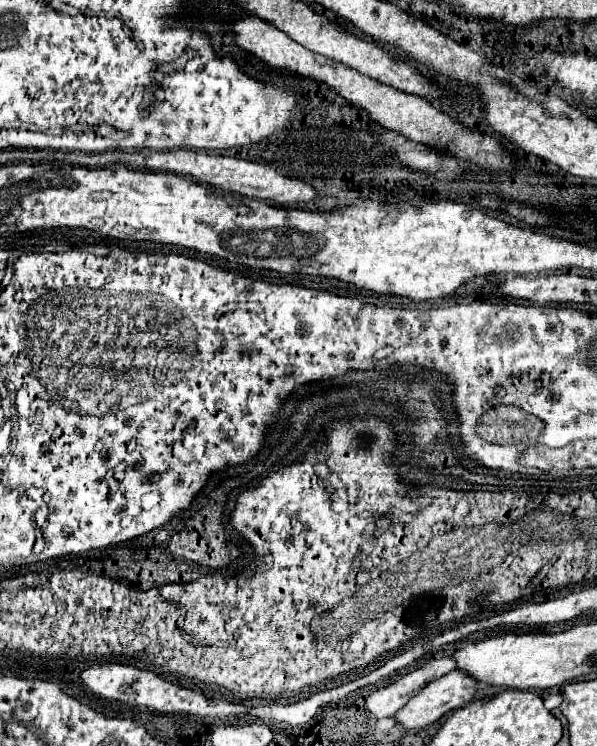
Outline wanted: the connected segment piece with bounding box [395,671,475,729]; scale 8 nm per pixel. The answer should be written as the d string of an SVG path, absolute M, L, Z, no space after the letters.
M453 671L421 689L413 695L403 709L397 711L395 721L403 729L421 729L435 723L441 715L463 707L475 695L475 679Z

